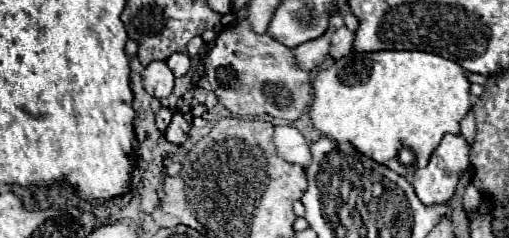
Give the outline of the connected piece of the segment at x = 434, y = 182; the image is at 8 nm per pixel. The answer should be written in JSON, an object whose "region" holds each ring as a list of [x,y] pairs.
{"region":[[[443,136],[437,150],[425,168],[413,176],[413,188],[419,200],[427,206],[445,204],[453,198],[461,174],[469,168],[469,144],[463,136]]]}

